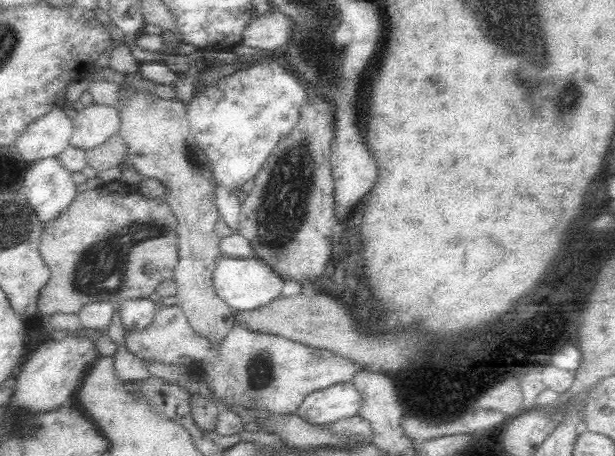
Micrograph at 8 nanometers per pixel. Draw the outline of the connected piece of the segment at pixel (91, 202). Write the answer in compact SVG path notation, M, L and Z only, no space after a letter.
M117 184L78 191L74 202L58 220L43 228L38 250L50 267L50 280L38 296L42 316L54 313L77 313L84 304L108 301L118 304L130 299L146 298L165 280L172 279L177 267L178 221L165 197L143 195L137 185Z

